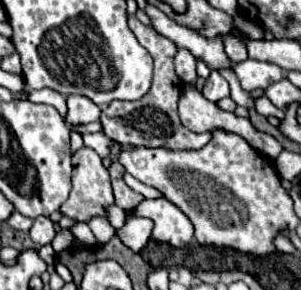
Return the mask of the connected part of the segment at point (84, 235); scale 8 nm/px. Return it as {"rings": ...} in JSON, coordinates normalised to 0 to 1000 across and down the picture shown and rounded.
{"rings":[[[252,769],[233,797],[239,797],[246,817],[252,817],[259,831],[272,831],[286,852],[319,852],[319,845],[312,845],[312,810],[306,810],[299,790],[286,783],[286,769]]]}

